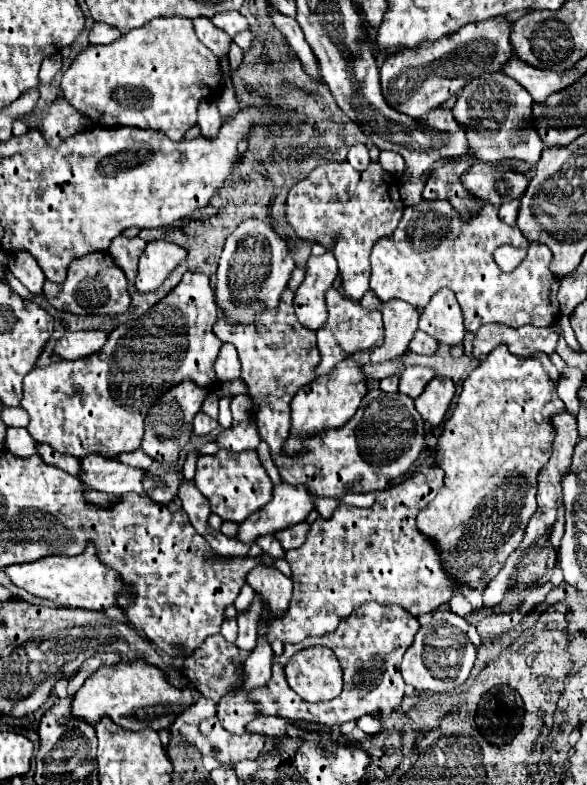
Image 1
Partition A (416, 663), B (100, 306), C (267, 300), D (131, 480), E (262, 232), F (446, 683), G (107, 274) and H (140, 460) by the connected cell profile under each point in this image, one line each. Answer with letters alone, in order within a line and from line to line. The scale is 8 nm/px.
A F
B G
C E
D
H

